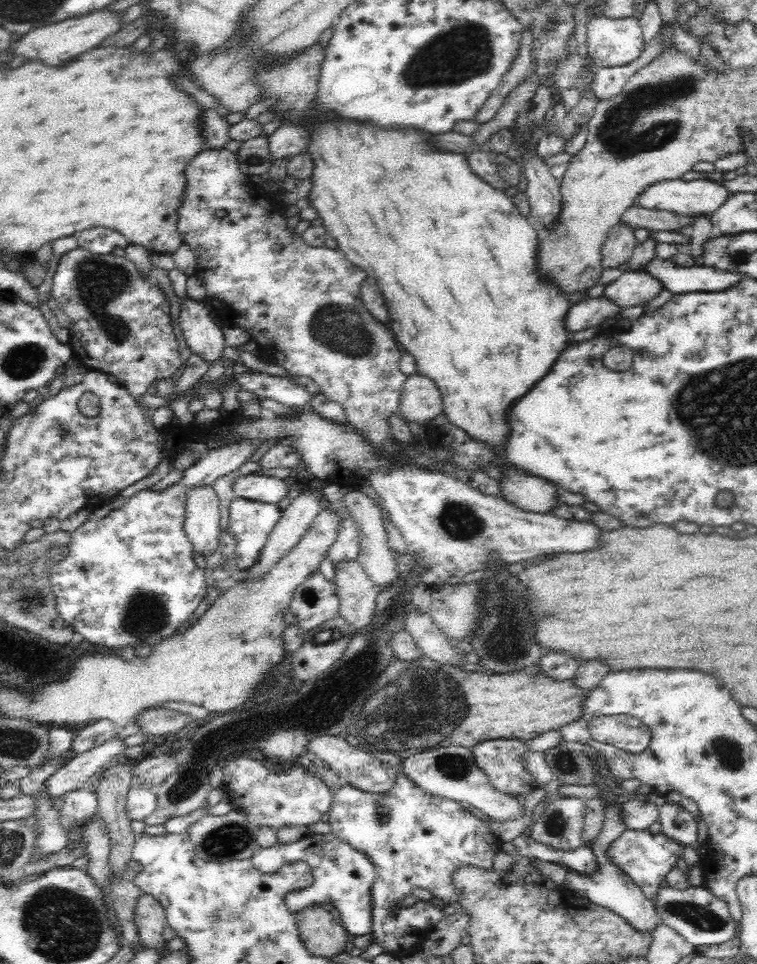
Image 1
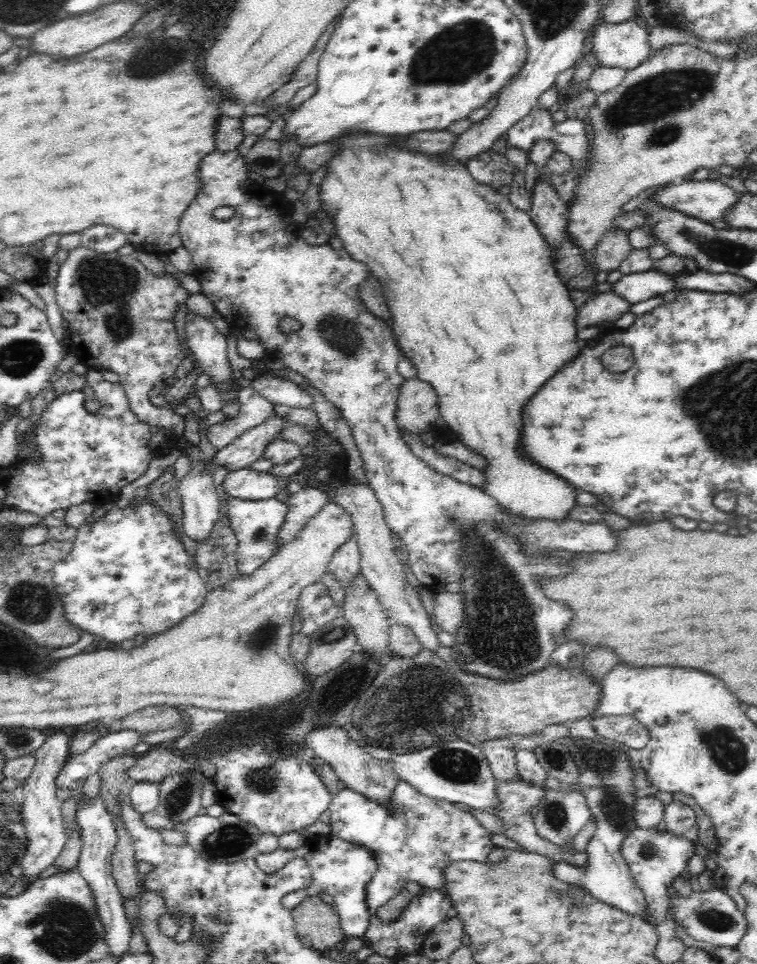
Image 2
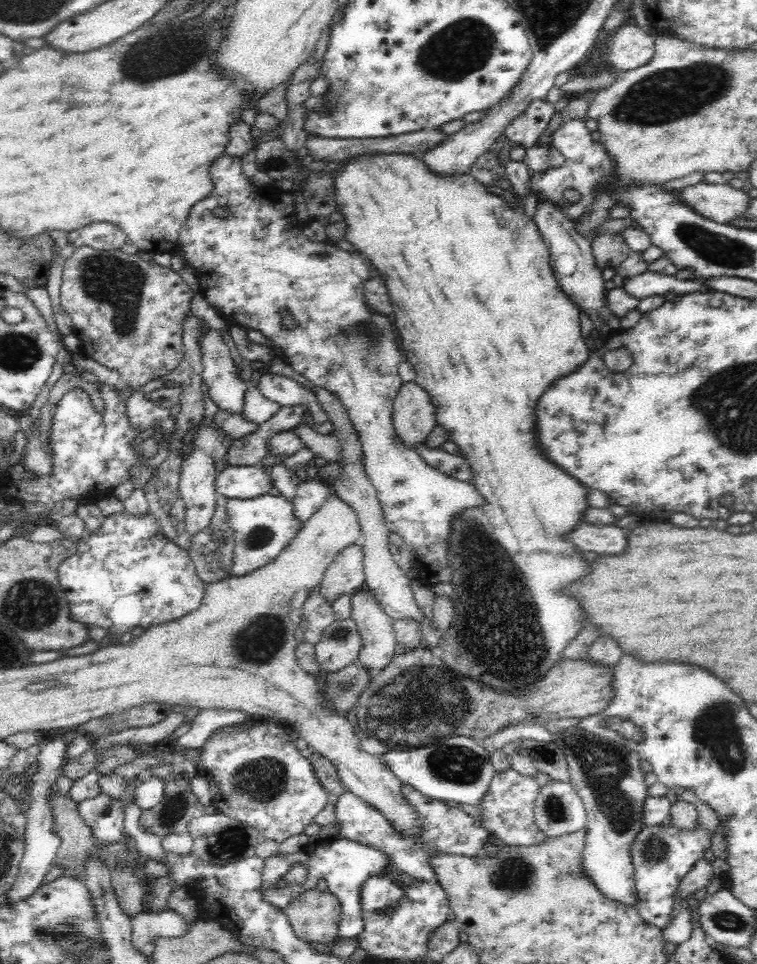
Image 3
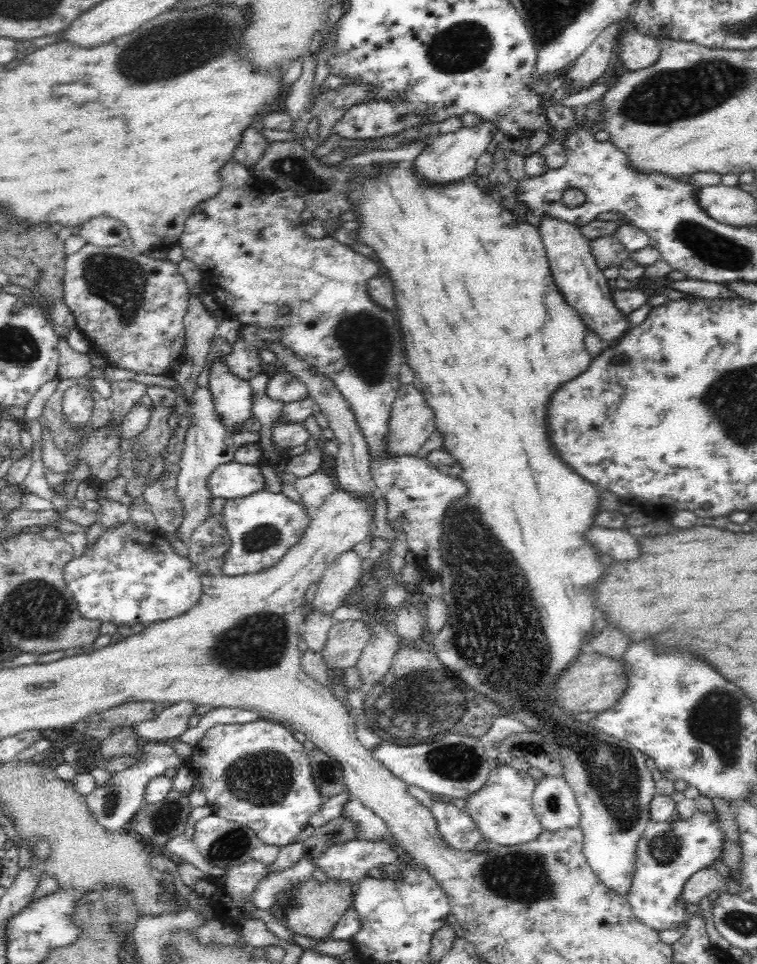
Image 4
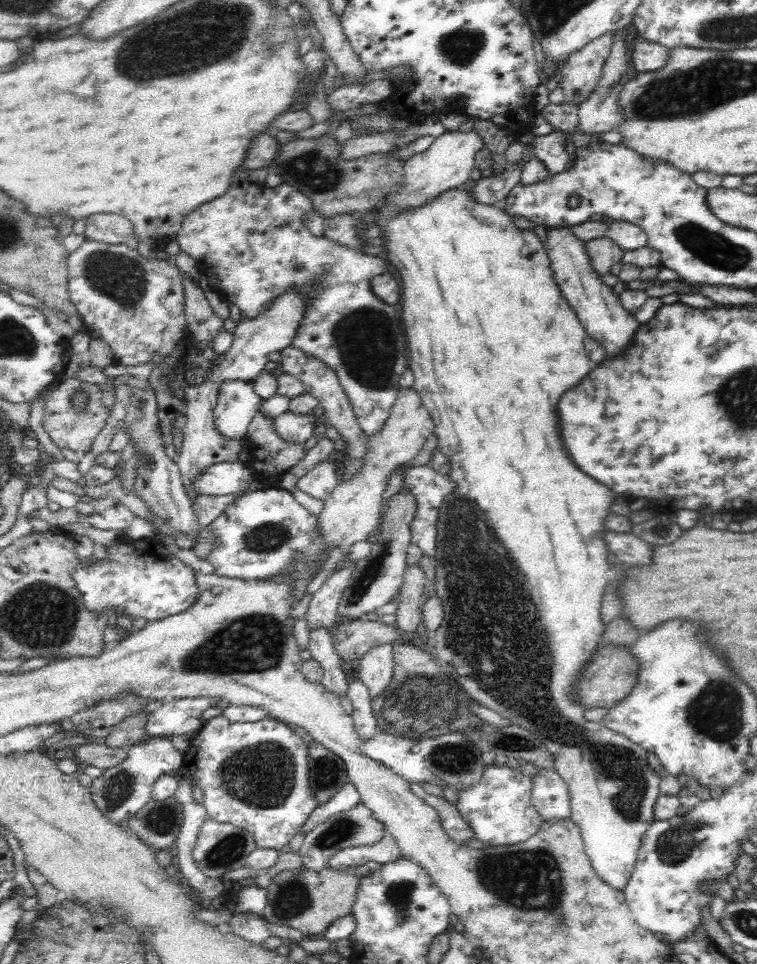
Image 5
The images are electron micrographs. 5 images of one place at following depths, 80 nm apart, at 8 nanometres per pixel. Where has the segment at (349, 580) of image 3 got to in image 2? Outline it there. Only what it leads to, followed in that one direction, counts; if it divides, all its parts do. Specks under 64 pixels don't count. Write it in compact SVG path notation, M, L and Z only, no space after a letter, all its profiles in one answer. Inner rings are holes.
M352 531L352 534L334 550L327 570L330 570L336 576L336 580L340 580L344 585L358 574L360 558L357 534Z

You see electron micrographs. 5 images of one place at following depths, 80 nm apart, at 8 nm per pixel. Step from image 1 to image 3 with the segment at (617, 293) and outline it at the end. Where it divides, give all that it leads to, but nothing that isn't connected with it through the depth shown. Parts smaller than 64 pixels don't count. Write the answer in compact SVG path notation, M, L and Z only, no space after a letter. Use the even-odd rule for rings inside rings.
M650 271L624 279L620 287L628 295L638 300L648 298L648 296L664 296L667 292L677 295L690 294L690 292L710 292L710 288L702 285L701 282L679 280L675 276Z

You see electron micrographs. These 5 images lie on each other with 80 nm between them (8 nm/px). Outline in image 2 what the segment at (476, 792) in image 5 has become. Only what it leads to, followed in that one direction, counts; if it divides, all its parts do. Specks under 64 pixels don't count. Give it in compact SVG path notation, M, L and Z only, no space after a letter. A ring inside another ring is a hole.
M522 778L514 779L510 782L497 783L497 798L499 798L499 810L496 809L496 816L502 819L504 826L506 827L506 837L510 840L516 840L520 849L524 849L530 853L540 854L542 857L546 857L556 864L566 864L567 867L578 869L584 868L588 862L588 856L585 852L568 852L567 849L560 848L558 845L552 844L547 840L538 836L533 824L531 816L531 809L544 796L544 788L532 783L531 781L524 781Z

